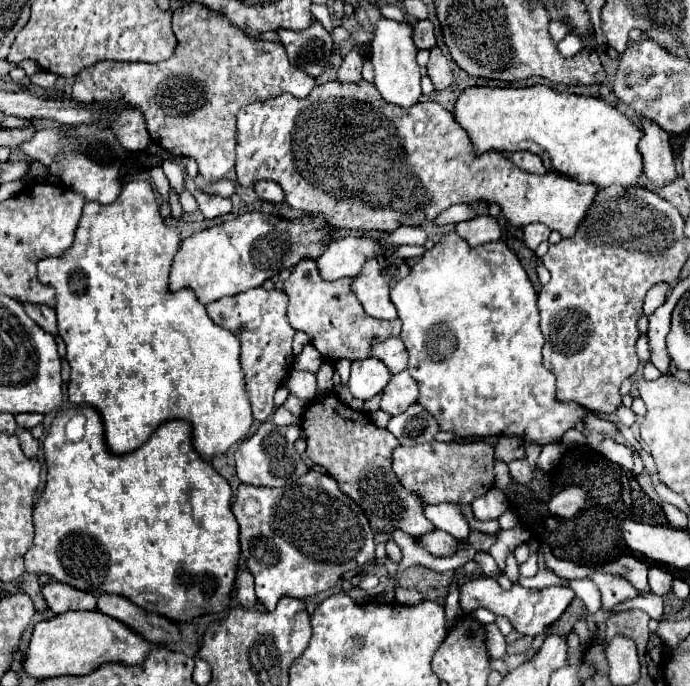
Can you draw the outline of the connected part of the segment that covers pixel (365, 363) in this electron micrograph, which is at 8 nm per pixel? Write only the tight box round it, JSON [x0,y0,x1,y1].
[348,358,392,400]

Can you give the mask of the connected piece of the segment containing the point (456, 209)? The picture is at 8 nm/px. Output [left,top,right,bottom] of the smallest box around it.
[434,204,476,224]

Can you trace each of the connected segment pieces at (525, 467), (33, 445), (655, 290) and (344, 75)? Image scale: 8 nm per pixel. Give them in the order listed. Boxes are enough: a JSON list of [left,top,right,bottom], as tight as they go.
[[508,458,534,484],[20,430,40,458],[644,284,668,316],[338,48,364,82]]

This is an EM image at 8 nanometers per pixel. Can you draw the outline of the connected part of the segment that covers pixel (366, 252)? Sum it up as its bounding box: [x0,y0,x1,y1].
[318,236,396,280]

